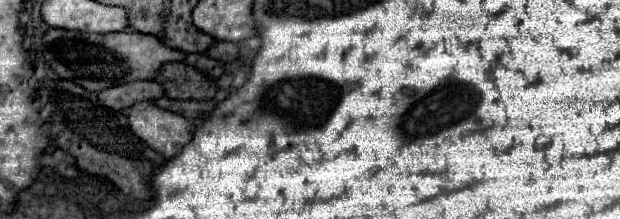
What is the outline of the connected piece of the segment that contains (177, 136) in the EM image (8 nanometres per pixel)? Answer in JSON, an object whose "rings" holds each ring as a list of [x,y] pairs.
{"rings":[[[135,102],[131,108],[123,110],[123,114],[133,134],[165,158],[175,156],[191,140],[193,124],[151,102]]]}

